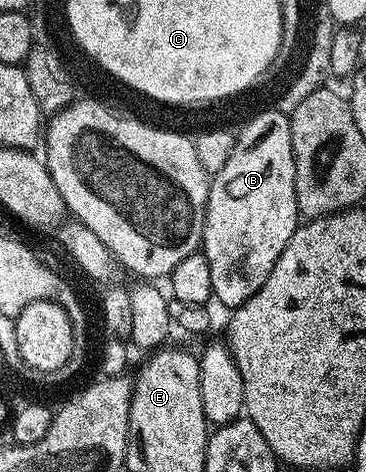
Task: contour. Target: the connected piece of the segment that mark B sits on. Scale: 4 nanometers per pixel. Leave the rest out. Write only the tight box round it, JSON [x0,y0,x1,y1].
[201,108,301,308]

